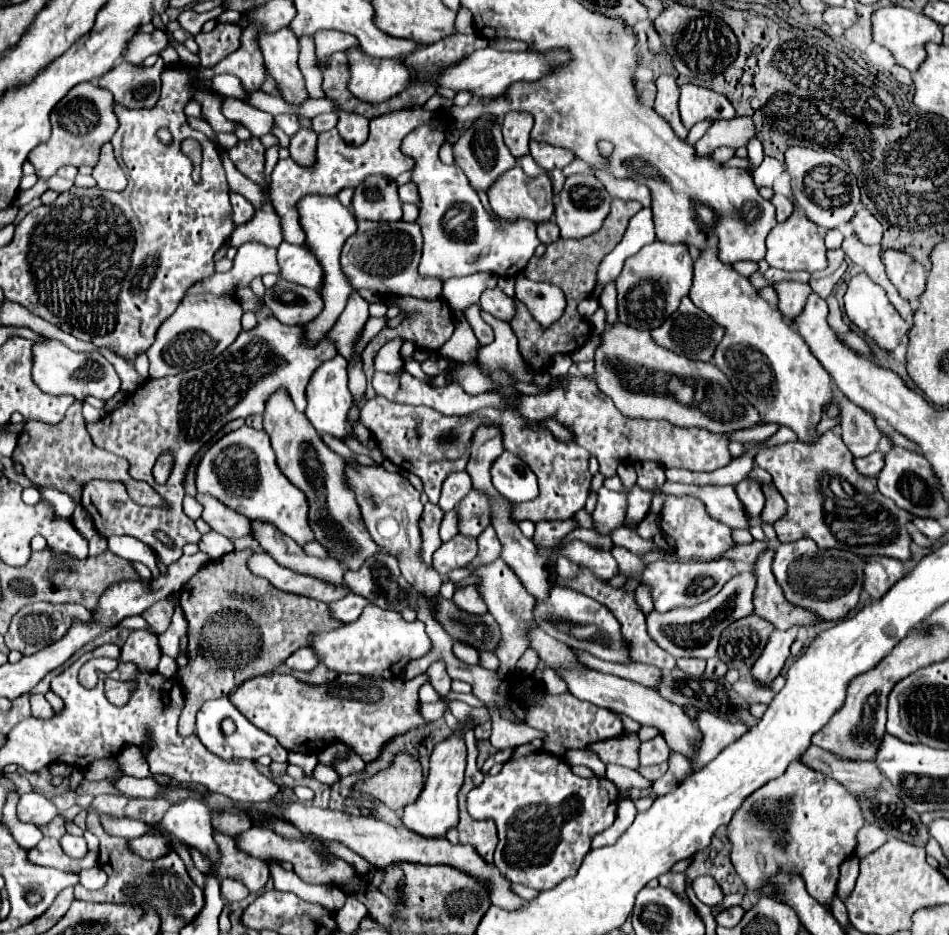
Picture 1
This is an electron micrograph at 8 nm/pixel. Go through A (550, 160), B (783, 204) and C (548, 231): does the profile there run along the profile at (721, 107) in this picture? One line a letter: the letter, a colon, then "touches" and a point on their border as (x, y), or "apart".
A: apart
B: apart
C: apart

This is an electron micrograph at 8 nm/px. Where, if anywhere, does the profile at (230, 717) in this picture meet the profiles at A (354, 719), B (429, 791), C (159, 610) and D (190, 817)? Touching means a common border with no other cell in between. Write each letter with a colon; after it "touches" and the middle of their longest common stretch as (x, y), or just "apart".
A: touches (256, 725)
B: apart
C: apart
D: apart

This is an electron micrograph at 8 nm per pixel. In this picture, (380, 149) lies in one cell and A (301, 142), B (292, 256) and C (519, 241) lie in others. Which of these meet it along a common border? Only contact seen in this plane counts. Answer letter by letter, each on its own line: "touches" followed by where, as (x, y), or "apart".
A: touches (314, 160)
B: touches (295, 244)
C: touches (418, 128)

